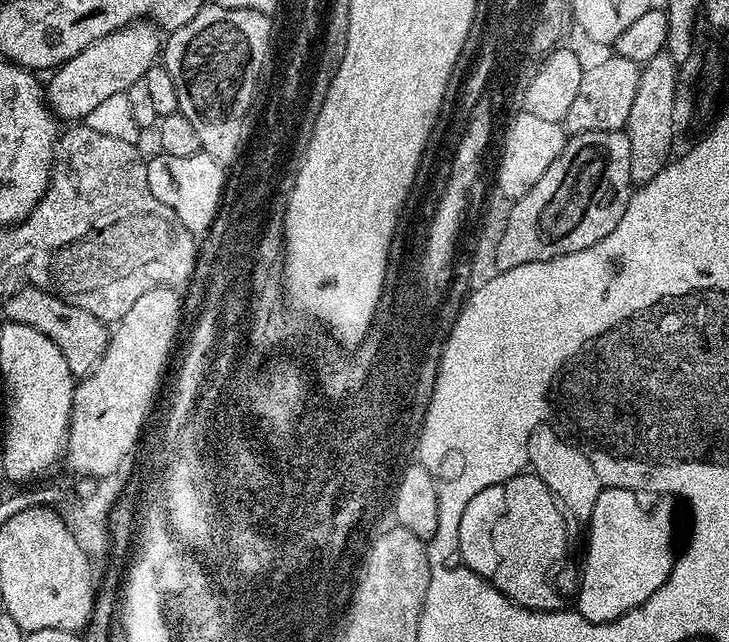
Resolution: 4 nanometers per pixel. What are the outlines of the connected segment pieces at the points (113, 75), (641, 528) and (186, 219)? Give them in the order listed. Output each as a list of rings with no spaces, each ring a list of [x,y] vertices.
[[[137,22],[98,38],[82,54],[74,54],[66,63],[51,73],[52,81],[46,84],[46,103],[53,116],[64,122],[80,122],[113,94],[125,94],[134,82],[142,80],[157,63],[162,52],[162,36],[155,24]]]
[[[603,488],[596,498],[592,514],[586,523],[588,536],[584,566],[580,568],[579,588],[576,592],[578,605],[576,610],[583,621],[594,626],[606,624],[618,619],[622,614],[639,606],[654,594],[664,584],[675,564],[676,549],[674,550],[674,510],[665,500],[648,510],[635,497],[635,491],[629,488]]]
[[[200,151],[190,158],[178,158],[175,154],[169,156],[156,154],[153,160],[147,161],[146,178],[150,182],[150,190],[158,202],[166,202],[174,214],[193,234],[204,234],[216,218],[224,194],[226,168],[225,165],[214,162],[204,152]]]

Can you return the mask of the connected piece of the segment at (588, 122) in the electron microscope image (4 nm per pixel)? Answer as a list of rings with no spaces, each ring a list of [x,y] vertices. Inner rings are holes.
[[[618,55],[585,67],[581,88],[566,112],[566,118],[562,121],[565,129],[571,135],[594,130],[625,129],[630,116],[631,103],[634,102],[635,91],[638,90],[640,69],[641,65],[634,63],[632,59]]]

